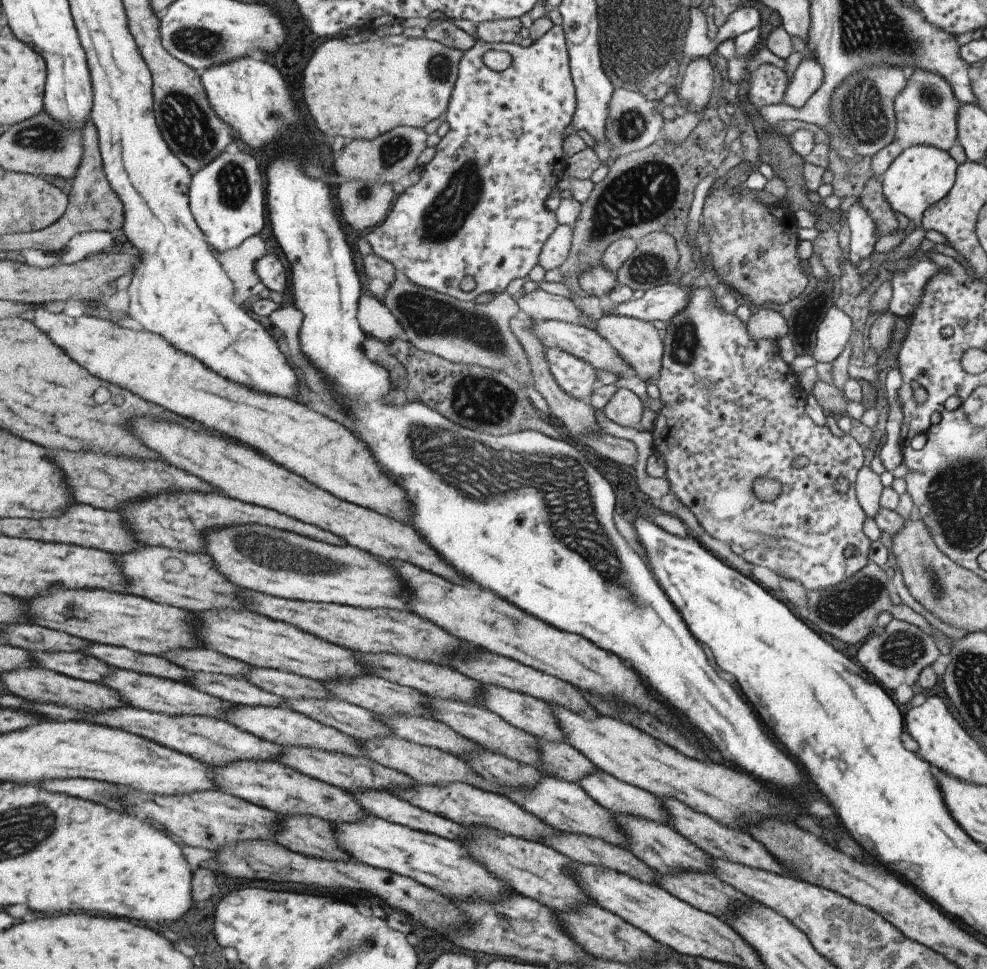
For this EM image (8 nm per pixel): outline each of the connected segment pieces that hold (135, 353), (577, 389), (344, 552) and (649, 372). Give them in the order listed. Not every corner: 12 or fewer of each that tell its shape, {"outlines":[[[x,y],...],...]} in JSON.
{"outlines":[[[35,314],[91,376],[409,520],[345,426],[221,378],[151,332]],[[559,348],[544,350],[562,392],[595,402],[595,369]],[[259,524],[203,532],[215,572],[297,601],[407,611],[381,559]],[[603,314],[595,333],[643,382],[659,378],[661,331]]]}

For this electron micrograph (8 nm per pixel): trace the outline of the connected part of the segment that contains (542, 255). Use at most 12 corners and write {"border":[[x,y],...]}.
{"border":[[558,225],[545,240],[538,264],[559,268],[569,254],[572,228]]}

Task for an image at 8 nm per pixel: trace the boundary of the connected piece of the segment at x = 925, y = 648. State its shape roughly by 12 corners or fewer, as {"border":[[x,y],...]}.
{"border":[[892,619],[857,650],[885,690],[915,684],[939,655],[917,626]]}

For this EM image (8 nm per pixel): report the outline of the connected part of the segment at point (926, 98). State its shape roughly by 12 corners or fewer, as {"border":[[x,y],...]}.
{"border":[[913,70],[893,100],[895,134],[871,156],[880,178],[905,148],[948,151],[958,101],[935,74]]}

